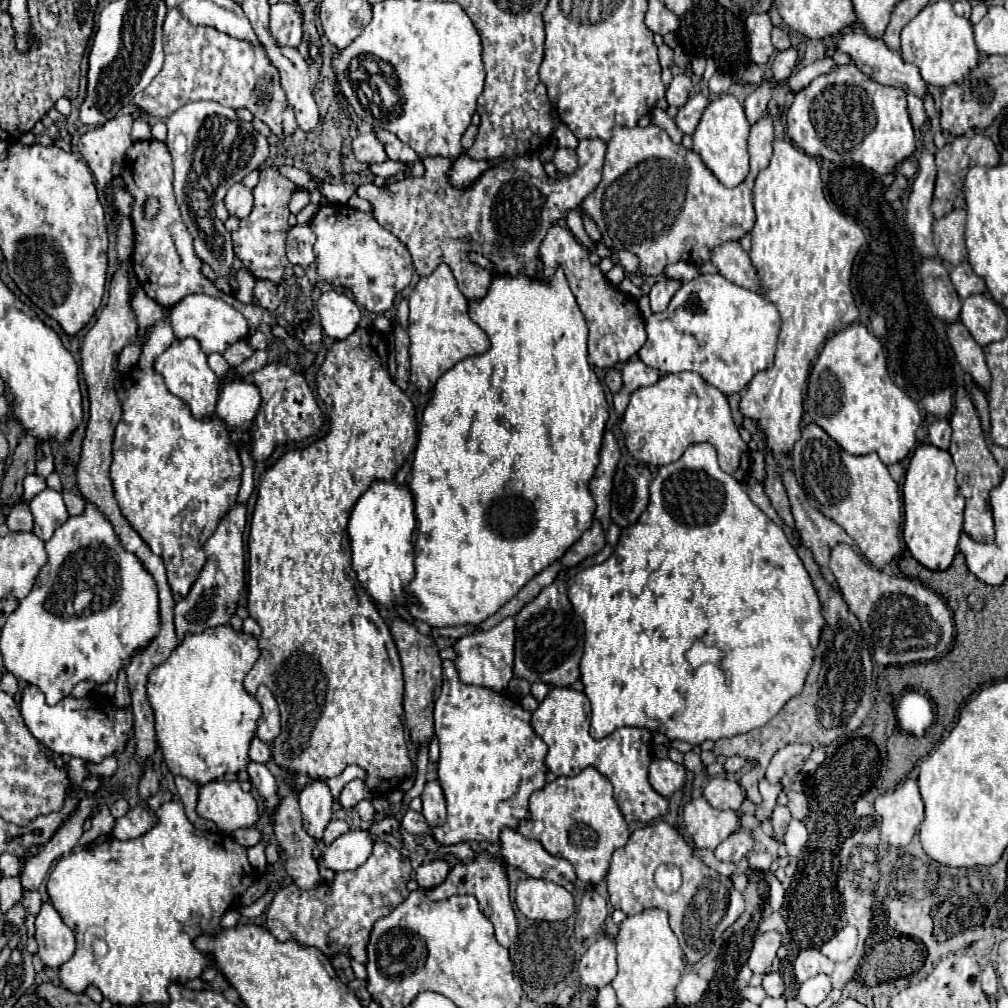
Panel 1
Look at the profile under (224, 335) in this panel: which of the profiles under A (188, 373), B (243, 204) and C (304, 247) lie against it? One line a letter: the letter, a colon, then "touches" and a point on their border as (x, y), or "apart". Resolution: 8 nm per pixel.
A: touches (196, 341)
B: apart
C: apart

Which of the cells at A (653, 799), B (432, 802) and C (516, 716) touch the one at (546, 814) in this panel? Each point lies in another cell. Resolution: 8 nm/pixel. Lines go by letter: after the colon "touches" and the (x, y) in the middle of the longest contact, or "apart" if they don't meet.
A: touches (610, 783)
B: apart
C: touches (530, 796)

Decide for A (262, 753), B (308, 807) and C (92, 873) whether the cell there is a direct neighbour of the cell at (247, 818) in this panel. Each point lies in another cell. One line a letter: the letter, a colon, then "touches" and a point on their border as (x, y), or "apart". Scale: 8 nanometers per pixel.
A: apart
B: apart
C: touches (223, 832)

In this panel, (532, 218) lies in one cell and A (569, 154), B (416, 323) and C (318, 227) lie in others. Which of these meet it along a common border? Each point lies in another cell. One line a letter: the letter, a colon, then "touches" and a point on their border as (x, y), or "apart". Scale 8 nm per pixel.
A: touches (576, 166)
B: touches (452, 273)
C: touches (398, 239)

